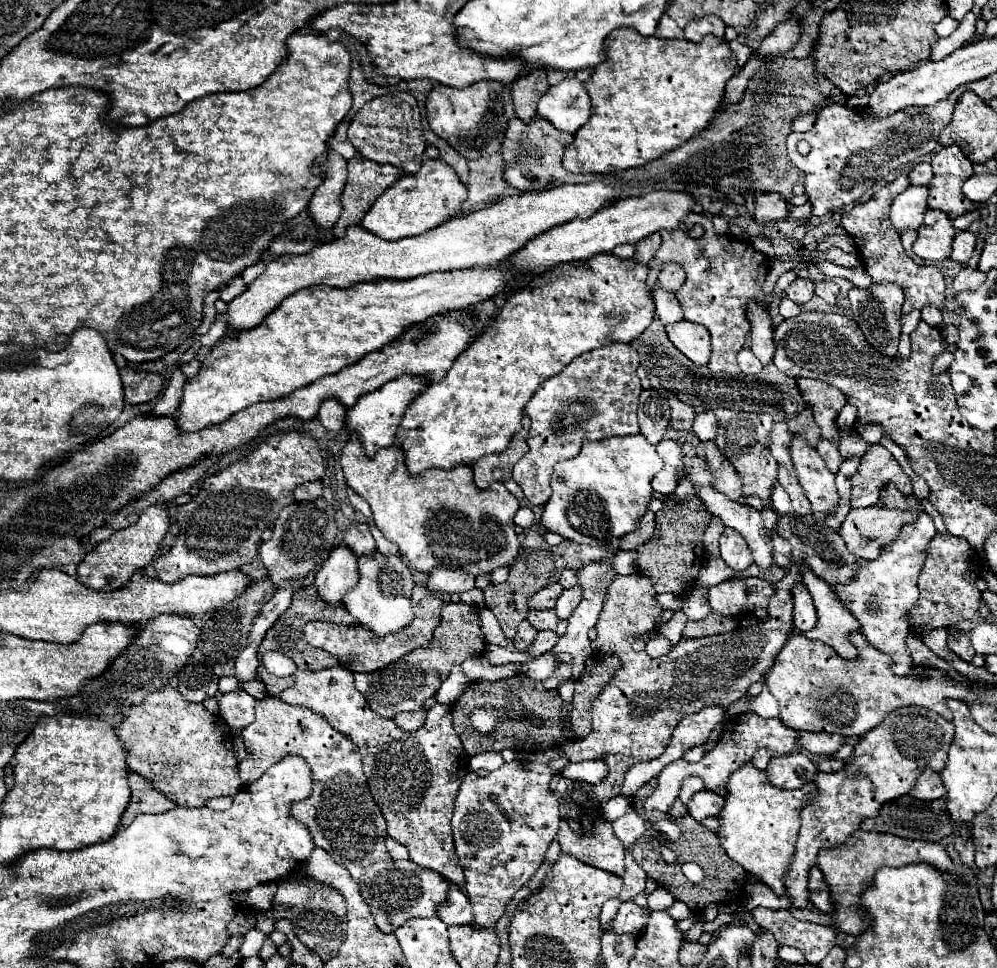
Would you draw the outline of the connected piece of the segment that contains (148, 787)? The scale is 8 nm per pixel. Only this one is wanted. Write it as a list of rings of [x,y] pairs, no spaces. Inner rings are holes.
[[[129,771],[129,787],[131,787],[131,801],[121,817],[121,827],[127,827],[135,815],[139,813],[165,813],[175,807],[175,803],[161,795],[145,777]]]

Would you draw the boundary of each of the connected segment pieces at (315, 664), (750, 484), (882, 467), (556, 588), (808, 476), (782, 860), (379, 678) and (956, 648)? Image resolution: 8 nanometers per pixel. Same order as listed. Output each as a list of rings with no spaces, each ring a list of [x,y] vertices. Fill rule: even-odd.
[[[315,585],[301,587],[301,589],[297,589],[293,593],[291,607],[267,631],[265,639],[259,645],[259,653],[263,653],[263,651],[279,651],[279,653],[291,657],[295,661],[297,669],[303,669],[303,671],[321,671],[321,669],[327,669],[327,667],[335,667],[339,663],[335,655],[327,655],[325,651],[309,647],[309,643],[305,643],[303,627],[309,621],[331,621],[331,623],[341,623],[341,625],[355,625],[357,623],[349,615],[349,611],[345,611],[345,607],[329,607],[327,603],[323,603],[323,599],[317,595],[317,587]]]
[[[715,409],[719,431],[715,445],[731,461],[743,481],[745,495],[757,495],[763,505],[771,505],[771,491],[777,483],[777,461],[769,455],[769,431],[773,427],[773,417],[769,413],[743,413],[731,409]]]
[[[871,445],[869,453],[863,455],[857,475],[853,475],[851,507],[871,507],[879,501],[877,487],[893,481],[897,489],[905,495],[911,495],[911,479],[903,473],[895,457],[881,445]]]
[[[551,583],[547,587],[543,587],[541,591],[537,591],[531,599],[529,605],[535,609],[553,609],[555,601],[559,599],[559,595],[563,593],[563,587],[559,583]]]
[[[791,435],[789,443],[791,443],[789,453],[793,459],[793,467],[797,471],[799,483],[807,499],[813,505],[813,511],[819,511],[819,513],[831,511],[839,501],[835,475],[829,473],[821,455],[817,455],[817,451],[809,447],[805,439],[799,439],[799,435]]]
[[[745,763],[731,775],[727,785],[725,807],[719,815],[721,827],[717,829],[721,835],[721,845],[725,847],[727,855],[747,873],[755,875],[777,895],[785,895],[783,875],[789,871],[789,863],[793,861],[793,851],[799,835],[799,813],[803,809],[803,803],[809,805],[813,799],[817,799],[815,783],[805,783],[805,793],[803,789],[781,791],[769,785],[763,771],[755,769],[751,763]]]
[[[447,603],[441,611],[441,623],[435,629],[433,641],[429,645],[431,647],[415,649],[413,653],[387,665],[385,669],[355,675],[357,691],[369,701],[369,707],[377,715],[393,719],[397,713],[421,709],[425,699],[435,695],[441,681],[451,673],[451,667],[455,663],[461,663],[469,657],[477,657],[483,653],[487,641],[481,631],[479,611],[467,603]]]
[[[949,629],[949,647],[963,661],[971,661],[973,655],[975,655],[975,651],[969,643],[969,635],[965,631],[959,631],[959,635],[955,637],[955,629]]]

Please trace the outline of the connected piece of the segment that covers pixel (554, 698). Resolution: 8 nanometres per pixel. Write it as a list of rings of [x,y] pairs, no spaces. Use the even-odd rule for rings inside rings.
[[[517,673],[509,679],[501,679],[495,683],[481,681],[481,685],[465,689],[465,693],[459,697],[459,703],[455,703],[453,707],[453,727],[461,737],[467,755],[483,751],[503,751],[503,749],[537,753],[543,749],[551,749],[555,745],[559,747],[567,741],[563,735],[565,723],[561,721],[561,713],[563,713],[563,699],[557,689],[545,689],[541,681],[533,681],[527,679],[523,673]],[[475,705],[483,709],[493,709],[497,715],[497,725],[489,735],[483,735],[471,727],[469,713],[471,707]]]

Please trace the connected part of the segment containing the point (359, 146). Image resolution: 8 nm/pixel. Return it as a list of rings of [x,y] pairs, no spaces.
[[[391,93],[369,101],[353,117],[347,139],[365,159],[377,161],[381,165],[395,165],[403,173],[417,173],[427,149],[421,127],[421,111],[411,93]]]

